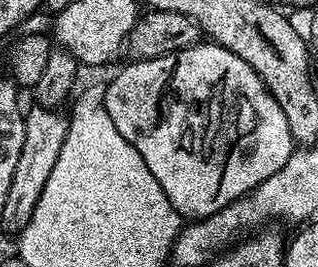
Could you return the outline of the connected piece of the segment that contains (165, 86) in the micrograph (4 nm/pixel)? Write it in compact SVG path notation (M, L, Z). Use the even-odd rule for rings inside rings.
M199 43L182 49L178 53L169 53L147 61L126 63L126 66L106 85L106 110L108 115L112 115L112 123L116 123L116 131L120 131L120 135L124 135L124 139L128 139L128 143L132 143L132 147L136 147L136 151L140 151L140 159L144 159L144 163L148 163L148 171L152 171L152 175L156 175L156 183L160 183L160 187L164 187L164 195L168 195L172 207L186 219L207 217L220 211L237 197L251 193L257 185L264 183L264 179L268 179L268 175L276 175L276 171L280 171L280 167L284 167L284 163L288 163L291 153L296 148L296 142L292 139L292 131L288 131L288 119L284 115L284 111L280 111L280 103L276 103L273 95L266 90L262 77L255 69L248 67L248 63L244 63L244 59L240 59L240 55L228 51L223 45Z

